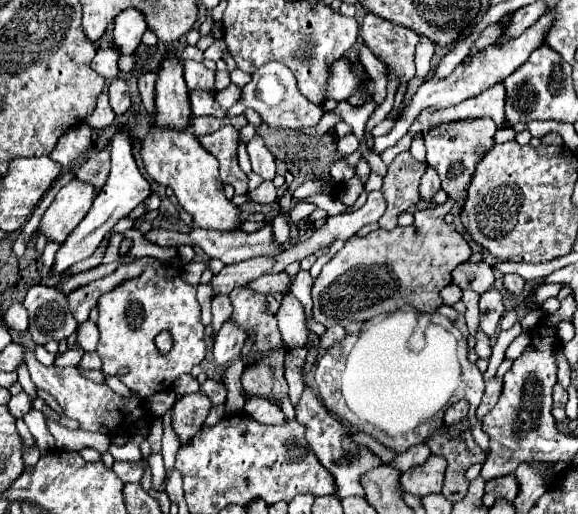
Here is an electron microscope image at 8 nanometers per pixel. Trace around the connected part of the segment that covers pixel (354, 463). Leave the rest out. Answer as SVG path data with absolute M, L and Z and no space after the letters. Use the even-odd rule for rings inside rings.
M305 388L299 404L295 406L296 419L307 428L307 442L311 446L311 450L315 452L317 460L337 478L337 488L339 488L339 498L345 496L365 496L361 484L359 484L359 476L365 474L367 470L375 468L381 464L379 456L375 456L371 450L367 448L359 448L351 444L351 434L349 430L335 418L331 416L323 403L316 394L313 394L311 388Z

